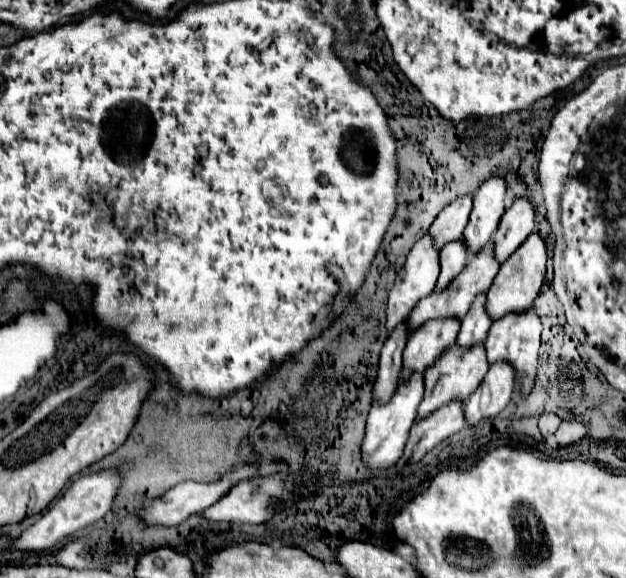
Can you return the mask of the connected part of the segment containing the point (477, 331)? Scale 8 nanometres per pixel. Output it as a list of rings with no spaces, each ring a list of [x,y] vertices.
[[[478,293],[472,301],[466,317],[462,319],[462,329],[458,333],[460,345],[474,345],[486,341],[486,331],[490,329],[490,315],[486,313],[486,293]]]

